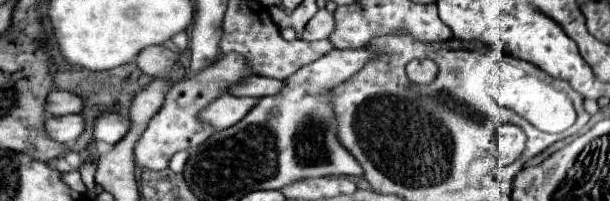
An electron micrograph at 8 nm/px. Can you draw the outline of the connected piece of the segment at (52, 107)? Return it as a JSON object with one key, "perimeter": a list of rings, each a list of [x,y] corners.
{"perimeter":[[[55,89],[47,97],[45,111],[49,115],[69,115],[69,113],[81,113],[83,105],[85,105],[85,99],[83,97],[77,97],[73,93],[69,93],[69,91]]]}

